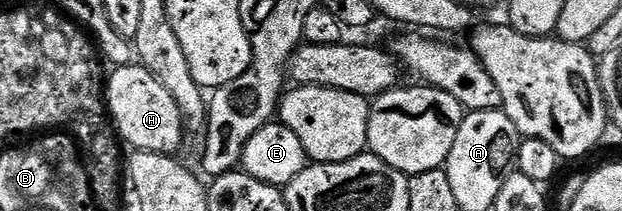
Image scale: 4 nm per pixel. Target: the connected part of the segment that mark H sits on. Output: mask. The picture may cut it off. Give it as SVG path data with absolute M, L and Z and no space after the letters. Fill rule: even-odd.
M141 64L120 66L113 73L105 83L104 93L117 137L125 145L127 142L134 146L130 148L135 151L177 155L182 146L184 119L172 92L168 92L168 88L164 88L164 84L160 84L160 80Z

